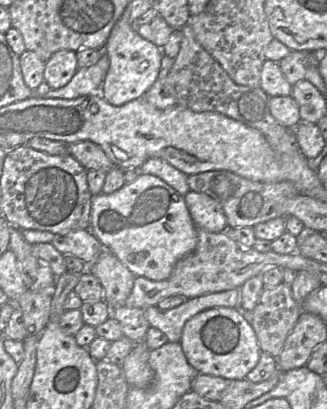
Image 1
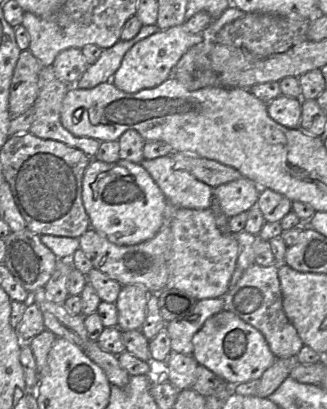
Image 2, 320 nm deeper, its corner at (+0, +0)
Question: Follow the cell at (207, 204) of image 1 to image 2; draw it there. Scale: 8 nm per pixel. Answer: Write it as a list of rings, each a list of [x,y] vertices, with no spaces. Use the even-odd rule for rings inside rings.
[[[241,177],[213,188],[213,197],[223,215],[230,218],[256,206],[261,189],[252,180]]]

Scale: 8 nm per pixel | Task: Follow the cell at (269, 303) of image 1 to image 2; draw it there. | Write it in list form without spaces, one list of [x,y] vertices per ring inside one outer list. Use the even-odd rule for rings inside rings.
[[[254,263],[243,271],[239,281],[233,287],[229,287],[222,299],[224,301],[223,310],[233,312],[247,324],[259,330],[277,359],[295,358],[303,347],[304,344],[296,328],[283,310],[278,266],[275,264],[264,267]]]

